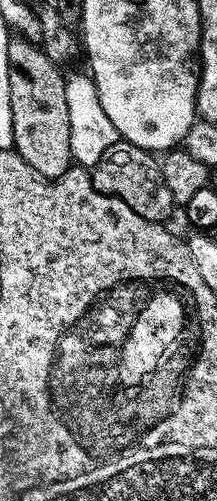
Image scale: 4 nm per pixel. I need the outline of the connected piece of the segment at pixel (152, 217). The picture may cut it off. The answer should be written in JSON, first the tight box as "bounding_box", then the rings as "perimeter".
{"bounding_box":[90,141,174,223],"perimeter":[[[119,141],[106,149],[101,160],[90,168],[92,184],[94,189],[98,189],[98,193],[126,201],[126,205],[130,205],[130,209],[134,209],[138,217],[146,217],[146,221],[164,223],[171,217],[174,204],[160,164],[161,160],[153,152],[133,143]]]}

